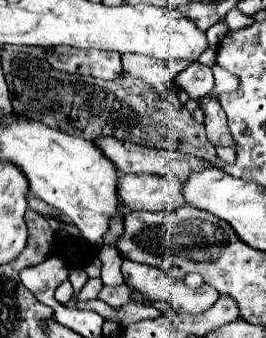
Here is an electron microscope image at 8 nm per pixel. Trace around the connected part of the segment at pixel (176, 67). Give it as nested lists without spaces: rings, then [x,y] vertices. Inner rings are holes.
[[[123,54],[123,66],[129,76],[145,80],[147,84],[153,86],[153,90],[159,96],[167,96],[167,92],[177,92],[175,78],[189,64],[183,64],[183,60],[159,62],[159,60],[147,58],[147,56],[139,56],[139,54]]]

